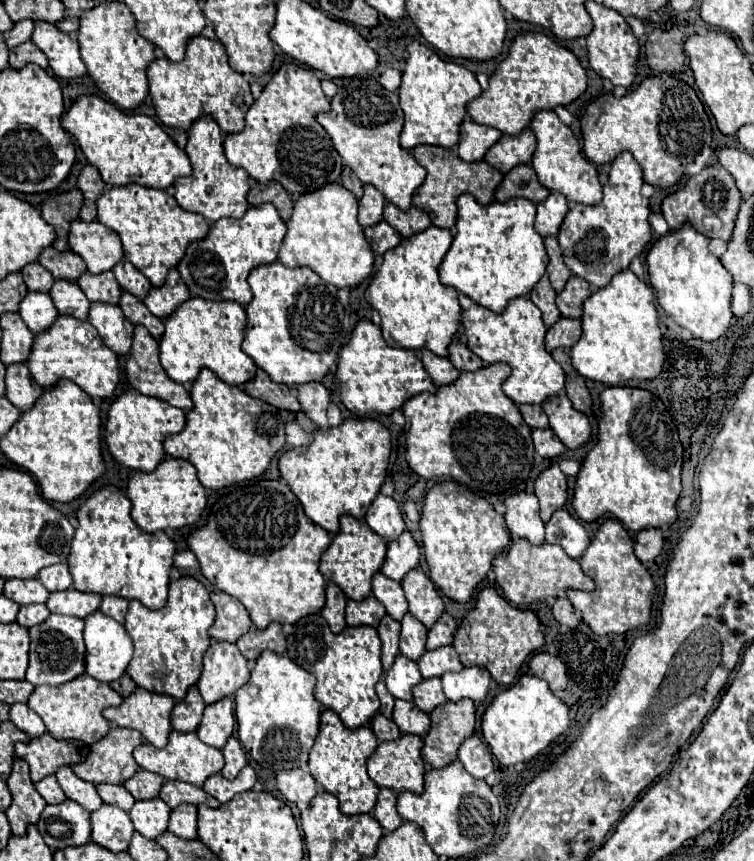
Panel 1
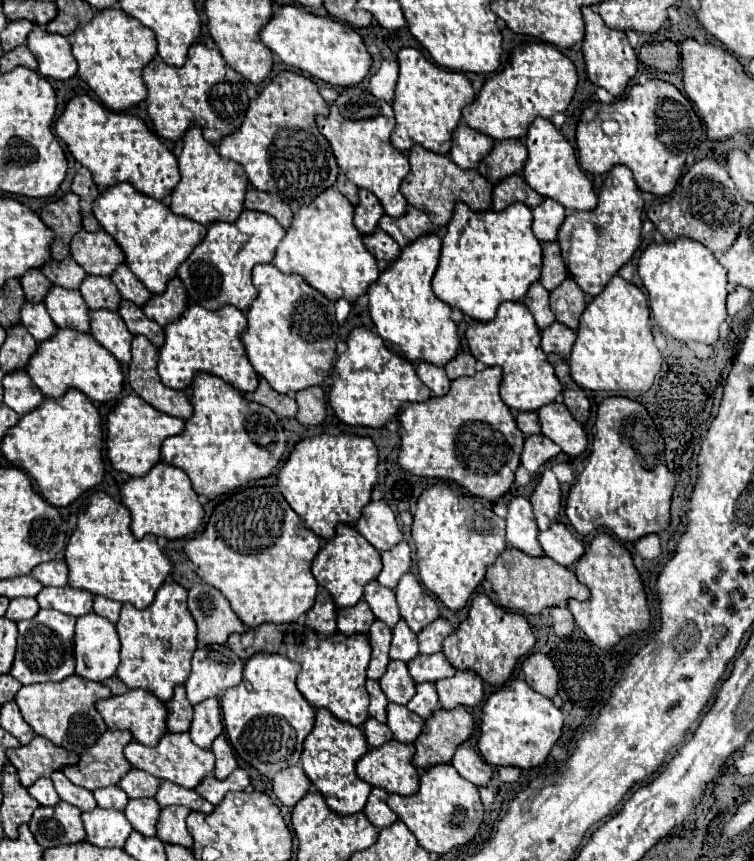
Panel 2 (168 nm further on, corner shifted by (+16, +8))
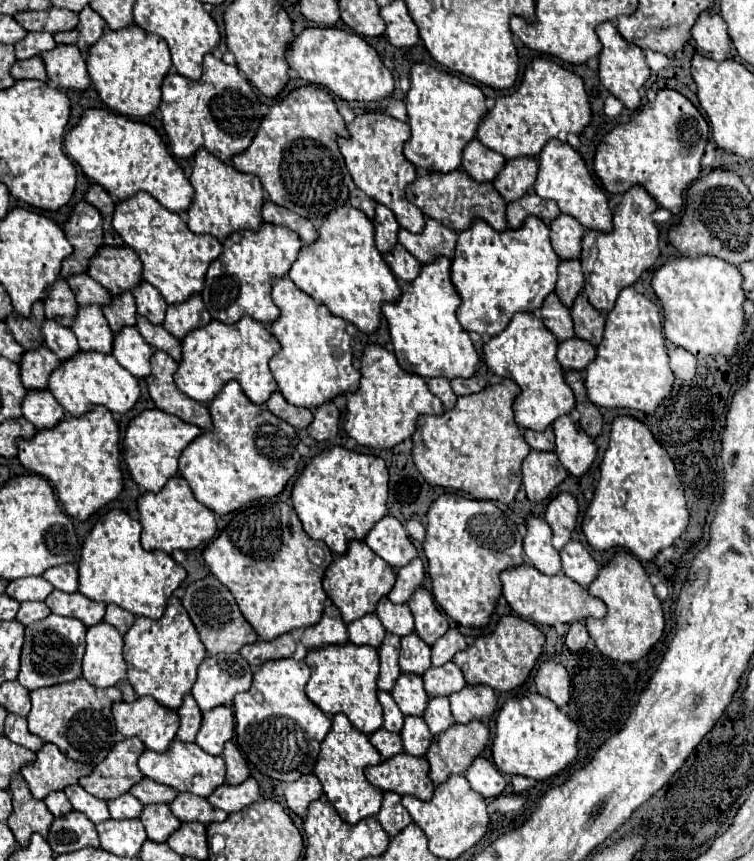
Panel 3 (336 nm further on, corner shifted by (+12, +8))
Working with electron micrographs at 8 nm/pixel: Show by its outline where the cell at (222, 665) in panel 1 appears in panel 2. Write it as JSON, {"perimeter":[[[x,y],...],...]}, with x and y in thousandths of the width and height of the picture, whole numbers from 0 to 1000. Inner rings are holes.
{"perimeter":[[[302,749],[263,751],[255,763],[255,779],[247,789],[247,807],[252,816],[265,816],[276,810],[292,810],[302,798],[321,791],[324,768],[313,763]]]}

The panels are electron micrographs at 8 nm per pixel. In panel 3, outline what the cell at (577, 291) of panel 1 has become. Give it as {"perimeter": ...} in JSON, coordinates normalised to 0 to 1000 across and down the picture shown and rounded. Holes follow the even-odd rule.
{"perimeter":[[[767,345],[756,359],[761,370],[761,384],[764,391],[780,396],[782,401],[796,401],[796,391],[801,387],[801,366],[790,361],[777,345]]]}

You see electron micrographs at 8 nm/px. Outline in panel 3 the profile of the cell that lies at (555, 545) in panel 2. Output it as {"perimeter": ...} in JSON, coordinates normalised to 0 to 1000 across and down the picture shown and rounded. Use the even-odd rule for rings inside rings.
{"perimeter":[[[756,628],[756,631],[743,640],[743,647],[745,647],[745,663],[748,663],[759,675],[764,675],[767,679],[780,682],[780,679],[793,670],[796,656],[785,649],[785,645],[780,642],[780,638],[777,638],[772,631]]]}

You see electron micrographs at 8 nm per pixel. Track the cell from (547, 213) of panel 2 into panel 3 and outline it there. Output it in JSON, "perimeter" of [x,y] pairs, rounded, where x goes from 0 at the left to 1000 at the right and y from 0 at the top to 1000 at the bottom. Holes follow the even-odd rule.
{"perimeter":[[[743,250],[729,259],[729,278],[732,287],[743,301],[767,301],[769,298],[769,280],[775,278],[777,266],[756,250]]]}

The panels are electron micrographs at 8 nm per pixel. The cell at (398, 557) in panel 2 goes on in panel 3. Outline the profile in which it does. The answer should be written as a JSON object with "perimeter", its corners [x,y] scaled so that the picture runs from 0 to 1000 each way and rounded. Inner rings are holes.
{"perimeter":[[[552,647],[546,654],[528,661],[525,679],[517,686],[515,696],[520,700],[541,700],[541,693],[546,693],[546,689],[560,679],[560,672],[562,672],[562,659],[560,652]]]}

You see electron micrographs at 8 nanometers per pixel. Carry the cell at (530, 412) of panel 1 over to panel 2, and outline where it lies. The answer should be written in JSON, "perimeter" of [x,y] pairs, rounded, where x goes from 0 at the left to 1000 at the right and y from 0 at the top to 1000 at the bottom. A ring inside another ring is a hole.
{"perimeter":[[[684,480],[684,494],[695,505],[716,503],[716,491],[714,491],[714,480]]]}

